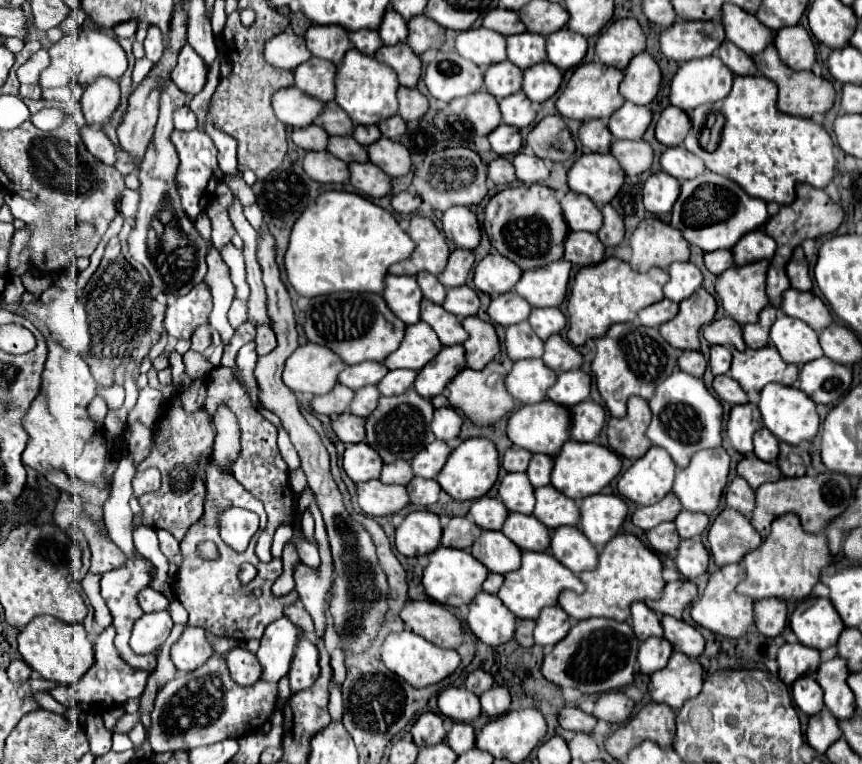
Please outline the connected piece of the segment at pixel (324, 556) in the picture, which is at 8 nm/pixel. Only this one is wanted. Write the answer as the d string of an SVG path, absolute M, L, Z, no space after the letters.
M317 503L309 505L315 522L314 538L321 557L321 567L317 571L305 571L305 564L300 564L294 571L295 589L299 597L305 597L305 609L313 617L315 633L323 639L327 625L329 625L329 603L327 593L331 588L331 575L333 575L333 559L328 543L321 511Z

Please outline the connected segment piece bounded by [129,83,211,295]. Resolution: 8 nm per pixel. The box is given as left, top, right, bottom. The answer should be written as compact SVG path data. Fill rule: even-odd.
M167 83L161 95L161 111L159 121L155 125L153 139L143 155L139 165L139 181L141 181L141 205L137 211L135 231L129 237L129 253L135 261L143 263L151 275L151 283L163 289L169 295L185 295L197 283L203 281L207 273L205 257L209 253L209 241L199 235L195 229L195 221L189 219L181 205L181 197L177 193L177 167L179 155L171 141L173 133L173 113L187 103L187 93L177 89L173 83Z

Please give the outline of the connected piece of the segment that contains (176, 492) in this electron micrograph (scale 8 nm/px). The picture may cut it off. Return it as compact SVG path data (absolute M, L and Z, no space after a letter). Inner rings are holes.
M179 393L167 401L159 425L161 429L157 437L157 447L149 453L149 457L145 457L137 465L137 469L143 471L147 467L157 467L161 471L163 485L157 493L147 493L141 497L143 513L135 515L133 523L135 525L143 523L155 529L167 529L175 539L181 541L189 525L201 519L203 515L203 503L207 495L205 465L213 453L213 427L207 409L197 409L195 413L187 413L181 405Z

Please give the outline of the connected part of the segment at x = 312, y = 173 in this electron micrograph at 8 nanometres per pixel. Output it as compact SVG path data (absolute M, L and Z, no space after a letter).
M309 151L303 159L305 173L319 183L343 183L349 179L349 165L329 151Z

